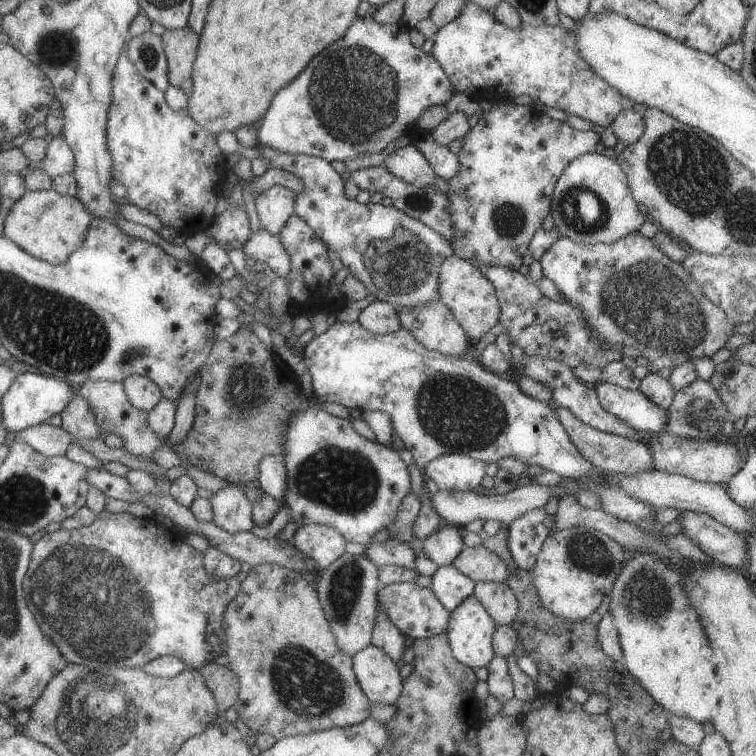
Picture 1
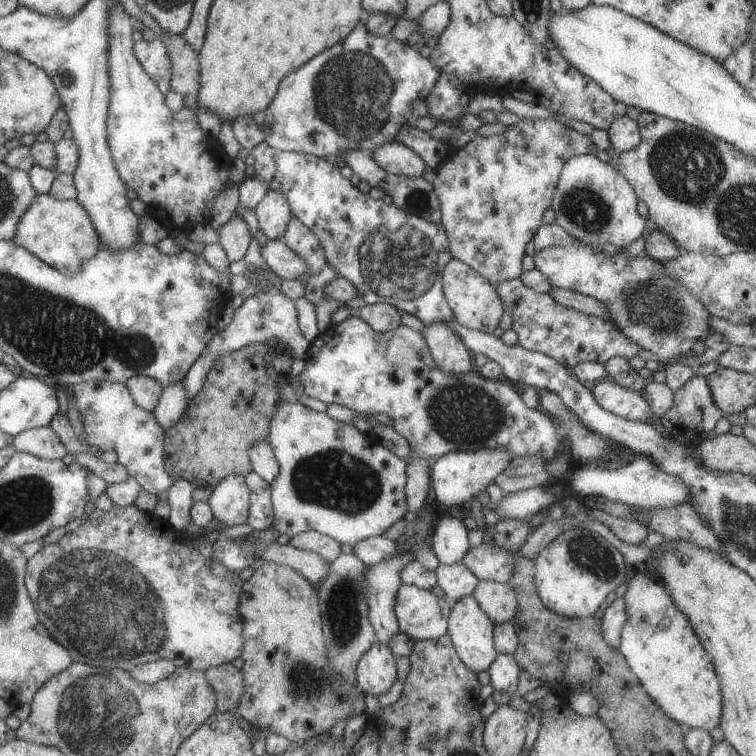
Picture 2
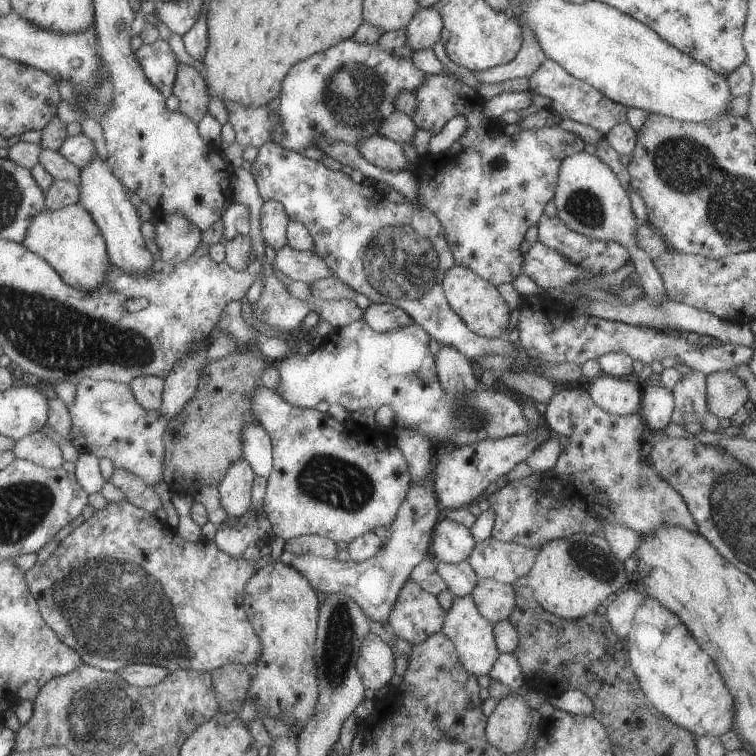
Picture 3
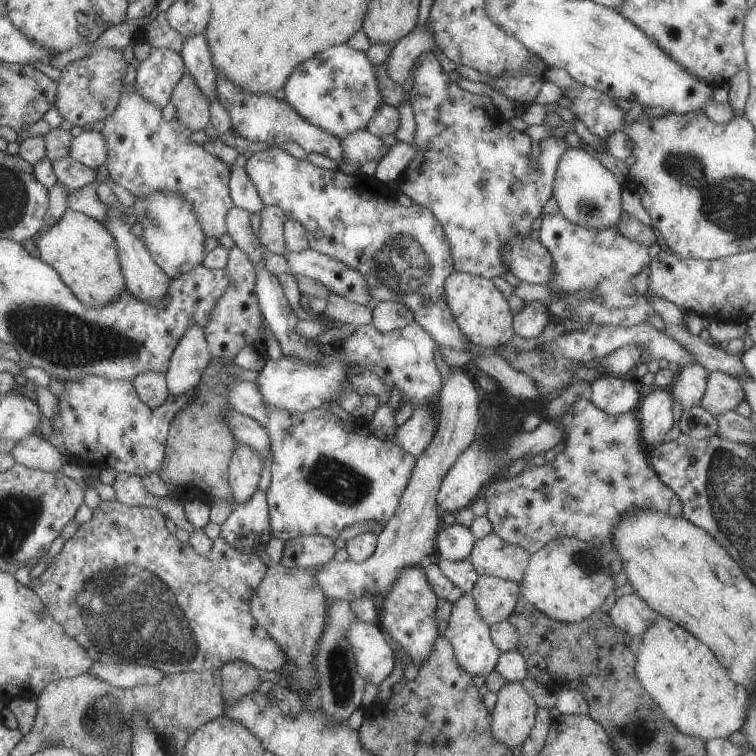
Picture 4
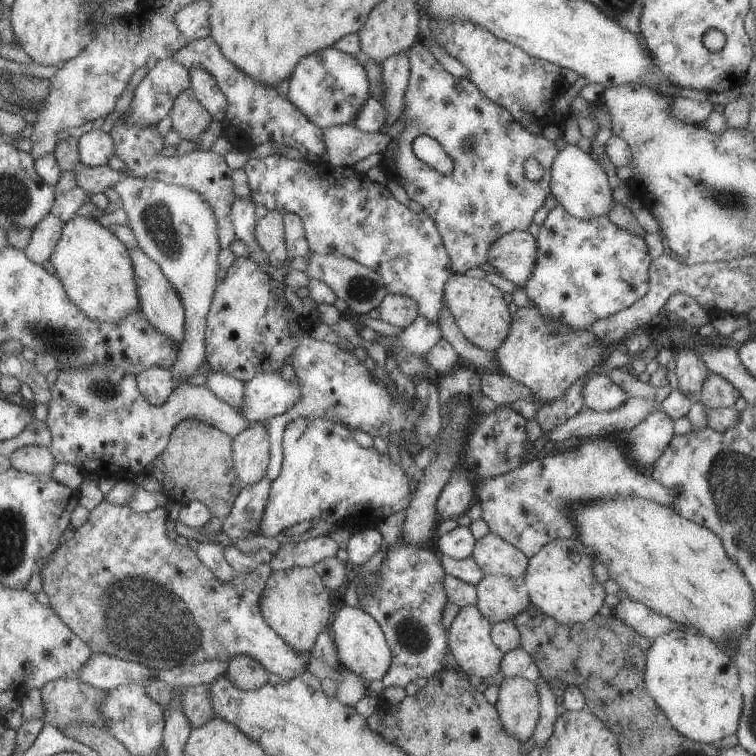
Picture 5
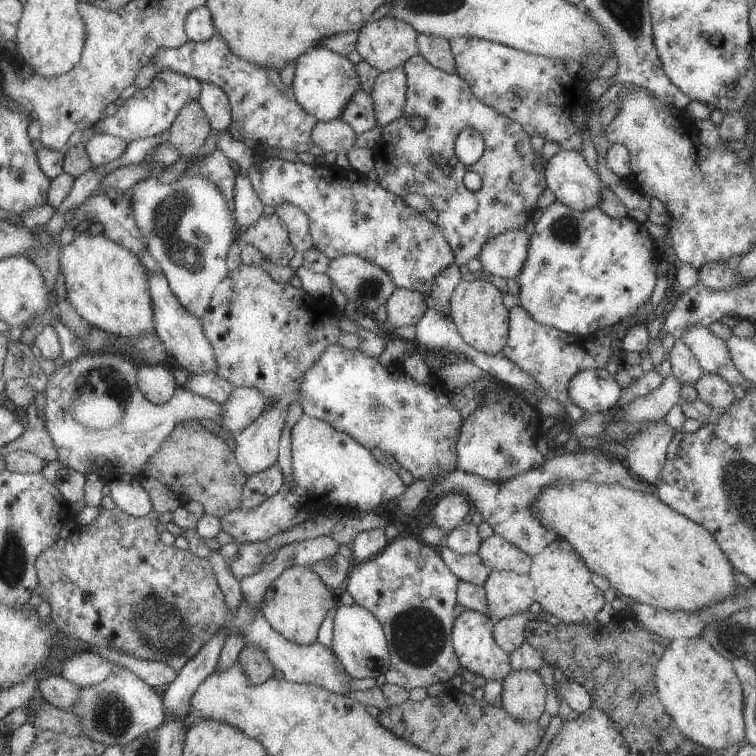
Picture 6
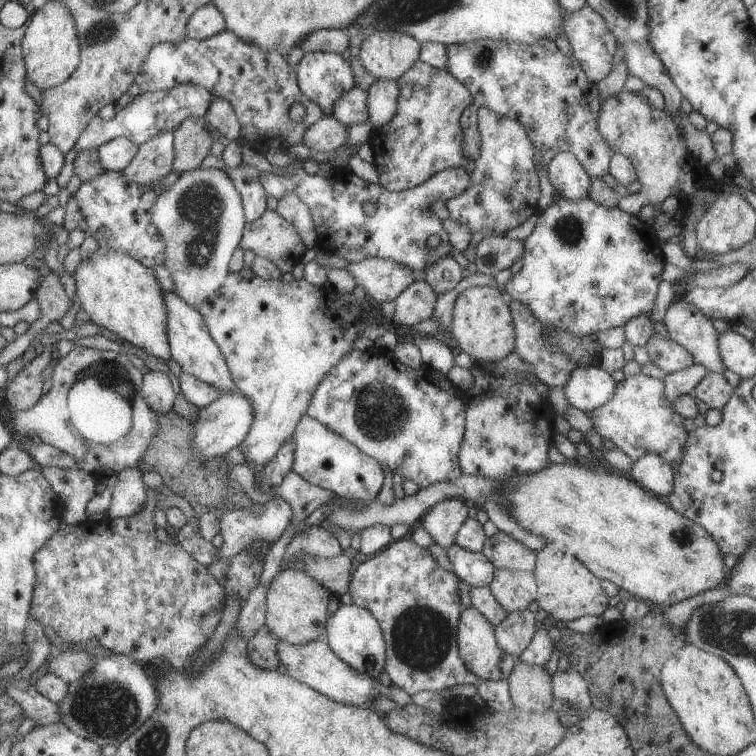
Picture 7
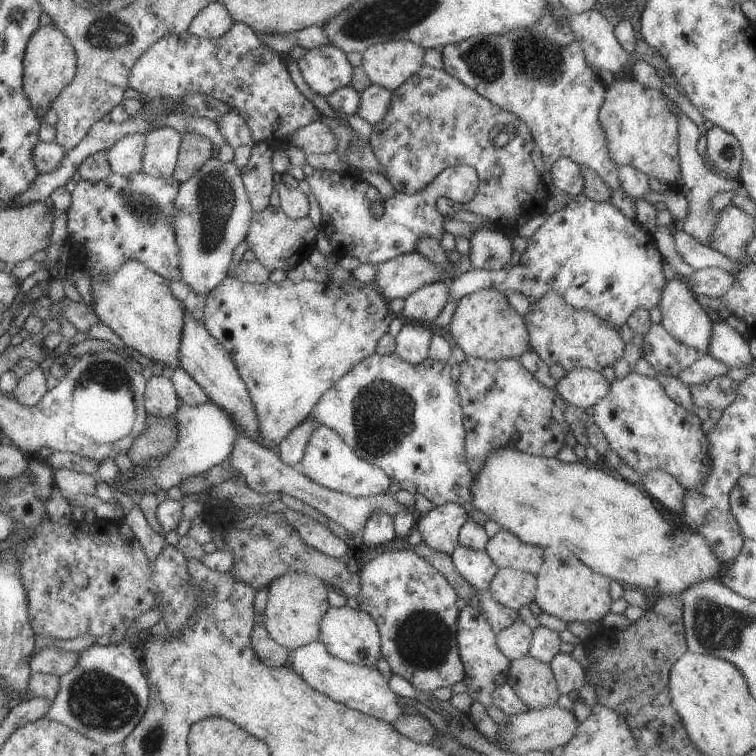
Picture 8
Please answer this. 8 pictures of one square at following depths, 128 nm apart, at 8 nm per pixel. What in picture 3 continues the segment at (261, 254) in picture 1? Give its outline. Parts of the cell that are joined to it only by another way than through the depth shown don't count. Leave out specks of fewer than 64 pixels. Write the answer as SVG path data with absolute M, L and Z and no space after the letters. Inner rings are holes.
M289 245L275 251L273 267L291 281L310 283L317 279L335 277L334 272L313 251L298 251Z

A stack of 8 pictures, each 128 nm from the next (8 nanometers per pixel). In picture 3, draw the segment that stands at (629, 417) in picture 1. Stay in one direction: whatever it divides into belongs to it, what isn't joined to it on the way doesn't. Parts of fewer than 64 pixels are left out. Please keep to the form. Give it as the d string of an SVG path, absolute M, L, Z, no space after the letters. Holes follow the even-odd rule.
M600 374L584 384L591 400L612 415L639 414L642 405L640 382Z

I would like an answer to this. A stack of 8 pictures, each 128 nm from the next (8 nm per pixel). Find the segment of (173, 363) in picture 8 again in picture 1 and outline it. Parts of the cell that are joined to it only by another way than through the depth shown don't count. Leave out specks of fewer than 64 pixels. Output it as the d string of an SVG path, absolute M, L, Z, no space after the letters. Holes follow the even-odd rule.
M53 189L25 191L18 198L6 216L3 234L32 257L50 265L63 264L67 257L80 247L85 238L90 220L90 212L75 196L59 194Z

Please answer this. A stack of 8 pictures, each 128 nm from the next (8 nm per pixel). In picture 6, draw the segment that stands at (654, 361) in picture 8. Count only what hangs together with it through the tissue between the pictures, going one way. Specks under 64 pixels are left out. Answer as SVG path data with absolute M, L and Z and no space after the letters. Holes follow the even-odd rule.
M675 339L664 358L668 360L672 375L675 378L678 378L682 384L695 386L695 382L703 370L693 356L693 353L683 342Z

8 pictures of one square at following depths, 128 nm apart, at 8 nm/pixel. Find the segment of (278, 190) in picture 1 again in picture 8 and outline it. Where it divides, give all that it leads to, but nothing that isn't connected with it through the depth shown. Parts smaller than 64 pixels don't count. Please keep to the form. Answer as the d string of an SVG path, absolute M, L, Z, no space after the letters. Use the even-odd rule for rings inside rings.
M269 206L261 212L252 212L249 231L245 236L248 250L253 251L259 264L271 273L275 269L287 273L293 267L307 259L309 252L315 249L315 236L319 226L314 226L308 217L299 220L287 218L279 207Z

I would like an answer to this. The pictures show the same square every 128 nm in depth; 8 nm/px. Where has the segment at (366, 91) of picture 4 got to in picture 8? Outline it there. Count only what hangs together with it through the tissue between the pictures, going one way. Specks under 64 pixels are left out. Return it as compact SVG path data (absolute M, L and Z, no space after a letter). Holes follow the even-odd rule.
M327 44L307 50L296 63L305 84L322 97L351 83L353 66L335 46Z

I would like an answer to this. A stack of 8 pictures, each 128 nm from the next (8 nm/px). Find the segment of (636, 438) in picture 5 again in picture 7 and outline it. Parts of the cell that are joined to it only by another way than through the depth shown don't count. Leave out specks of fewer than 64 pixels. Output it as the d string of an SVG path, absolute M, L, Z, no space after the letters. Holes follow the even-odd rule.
M647 452L637 460L627 474L636 484L639 484L648 493L653 493L661 500L671 494L673 488L673 469L661 456Z

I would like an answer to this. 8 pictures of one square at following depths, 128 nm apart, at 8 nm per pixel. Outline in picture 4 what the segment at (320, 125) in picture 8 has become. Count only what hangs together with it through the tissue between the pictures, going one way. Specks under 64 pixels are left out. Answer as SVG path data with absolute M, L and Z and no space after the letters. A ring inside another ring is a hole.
M359 129L339 138L342 158L351 164L363 164L367 160L379 160L388 150L383 148L378 136Z

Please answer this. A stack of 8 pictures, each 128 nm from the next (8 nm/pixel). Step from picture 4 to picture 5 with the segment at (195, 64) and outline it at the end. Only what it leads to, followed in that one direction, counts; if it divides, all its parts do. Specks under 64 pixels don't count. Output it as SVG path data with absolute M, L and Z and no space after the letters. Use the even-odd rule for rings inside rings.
M192 66L187 69L190 88L197 102L209 113L212 120L223 120L226 113L226 98L219 90L216 80L201 67Z

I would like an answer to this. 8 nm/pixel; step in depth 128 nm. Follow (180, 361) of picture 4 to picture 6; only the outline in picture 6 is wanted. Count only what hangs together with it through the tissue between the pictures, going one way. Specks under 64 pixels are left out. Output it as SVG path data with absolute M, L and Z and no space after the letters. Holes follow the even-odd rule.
M157 168L145 180L136 182L130 196L135 224L140 230L142 239L146 240L146 251L160 266L174 297L185 310L194 314L199 320L209 304L213 289L229 272L226 265L226 254L231 243L235 241L233 229L236 226L232 208L224 199L222 192L208 179L199 175L180 175L175 182L162 184L156 180Z

